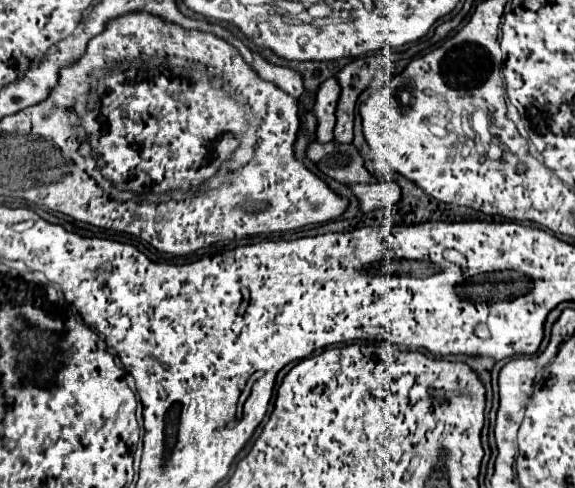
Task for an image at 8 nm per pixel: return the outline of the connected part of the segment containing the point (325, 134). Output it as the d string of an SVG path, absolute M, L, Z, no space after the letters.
M327 78L315 96L315 104L313 104L313 112L317 118L317 142L325 144L329 140L333 140L333 126L335 126L335 106L339 100L339 84L335 78Z

